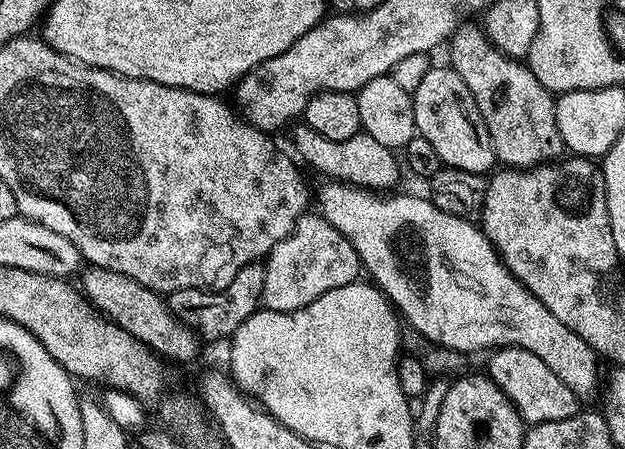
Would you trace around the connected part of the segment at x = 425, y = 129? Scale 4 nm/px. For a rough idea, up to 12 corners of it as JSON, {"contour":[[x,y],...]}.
{"contour":[[456,69],[411,90],[417,134],[447,168],[497,164],[482,111]]}

